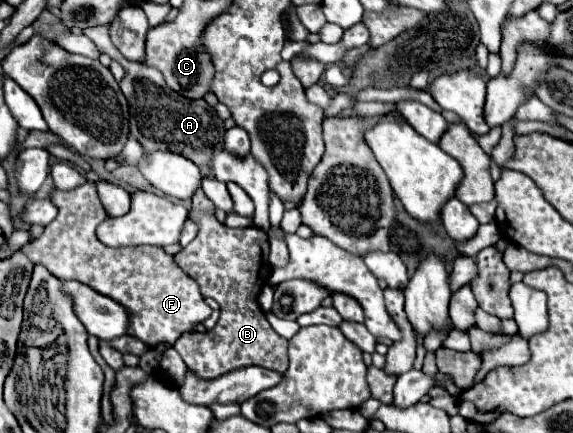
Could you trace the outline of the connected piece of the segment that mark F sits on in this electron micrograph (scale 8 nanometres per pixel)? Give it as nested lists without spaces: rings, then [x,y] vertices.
[[[87,182],[75,190],[63,192],[63,190],[55,190],[51,194],[51,200],[55,202],[55,206],[59,208],[57,218],[53,220],[53,224],[45,226],[45,232],[33,240],[27,242],[21,252],[25,252],[25,256],[33,262],[33,264],[43,264],[49,268],[49,272],[53,272],[57,278],[61,280],[77,280],[83,282],[87,286],[91,286],[93,290],[121,302],[125,308],[129,308],[129,320],[131,320],[131,336],[137,336],[139,340],[143,340],[149,348],[157,346],[159,342],[167,342],[169,346],[173,346],[173,342],[187,330],[193,330],[193,324],[203,322],[205,318],[209,318],[211,308],[207,306],[207,302],[203,300],[199,286],[193,278],[189,278],[175,262],[173,256],[165,254],[163,248],[159,246],[129,246],[129,248],[111,248],[105,246],[97,240],[97,220],[105,220],[105,208],[101,206],[101,200],[97,196],[95,184]]]

